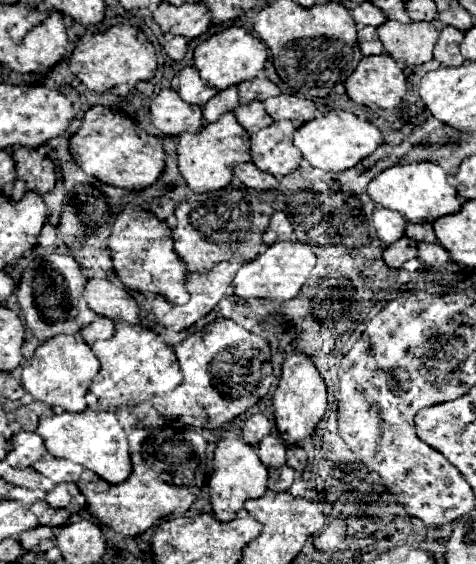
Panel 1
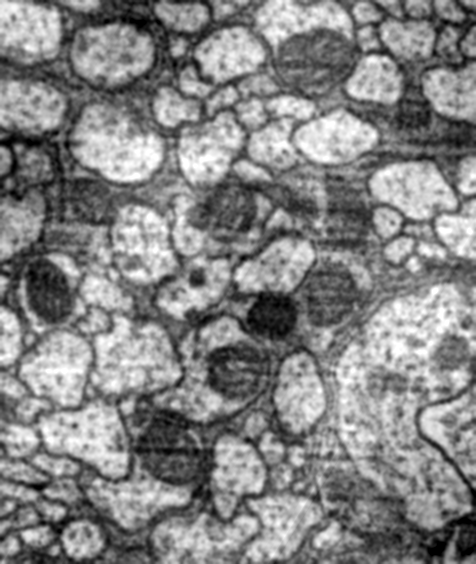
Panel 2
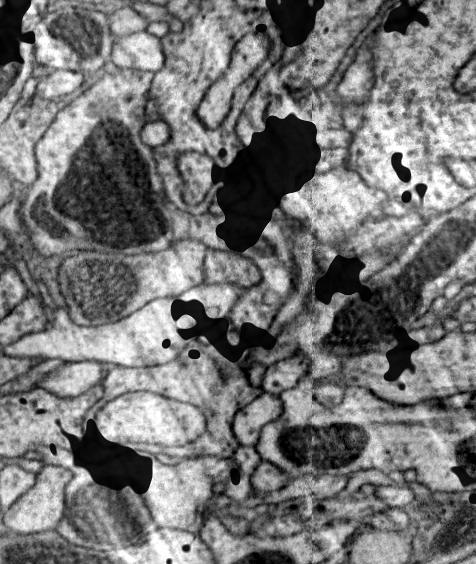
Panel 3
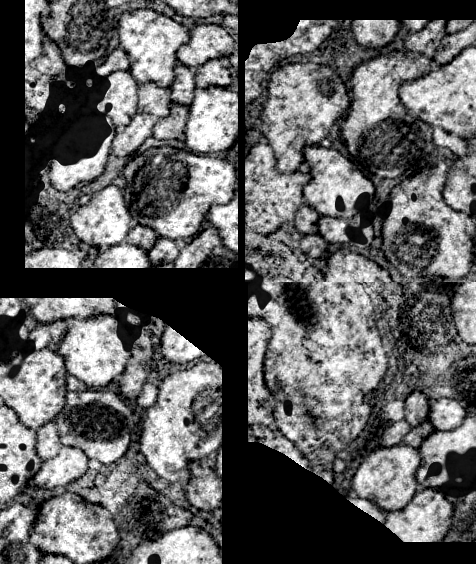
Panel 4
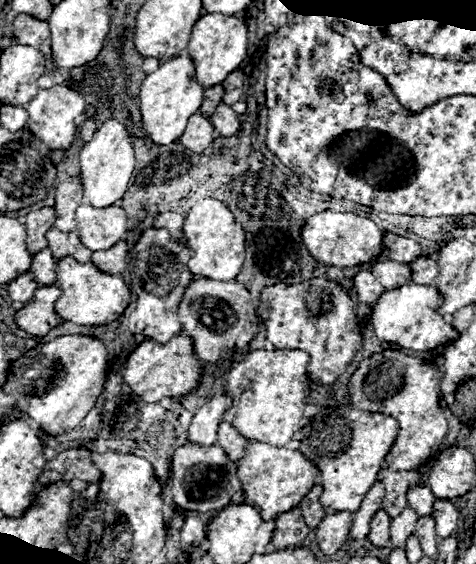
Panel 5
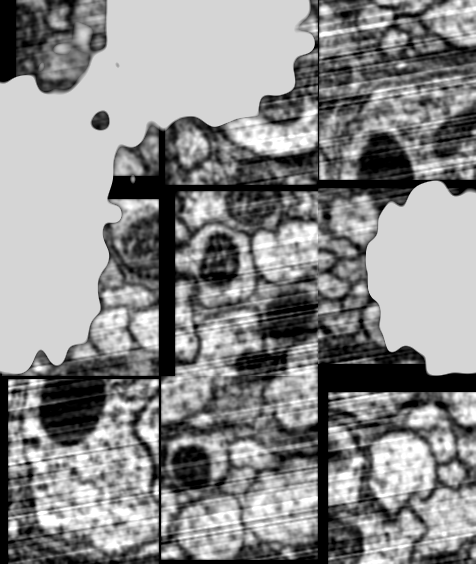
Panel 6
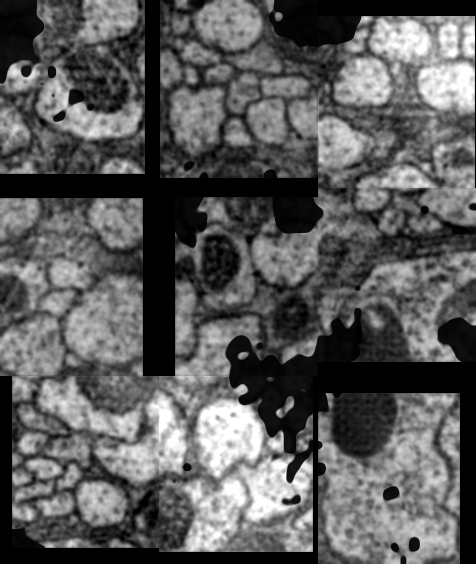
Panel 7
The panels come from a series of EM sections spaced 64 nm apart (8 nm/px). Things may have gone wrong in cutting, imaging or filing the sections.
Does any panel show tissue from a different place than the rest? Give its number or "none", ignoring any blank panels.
3

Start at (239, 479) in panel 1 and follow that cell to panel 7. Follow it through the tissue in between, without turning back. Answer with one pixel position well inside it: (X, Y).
(228, 432)

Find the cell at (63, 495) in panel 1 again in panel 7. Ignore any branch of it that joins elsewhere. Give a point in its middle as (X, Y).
(77, 447)

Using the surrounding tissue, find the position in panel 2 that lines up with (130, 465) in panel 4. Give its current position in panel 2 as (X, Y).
(58, 236)

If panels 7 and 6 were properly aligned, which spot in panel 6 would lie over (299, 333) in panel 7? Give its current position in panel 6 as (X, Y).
(298, 327)

